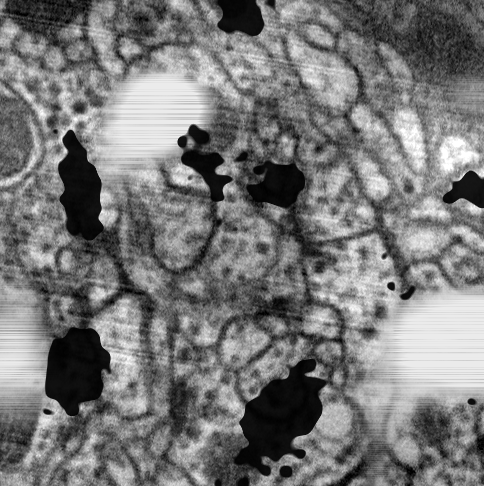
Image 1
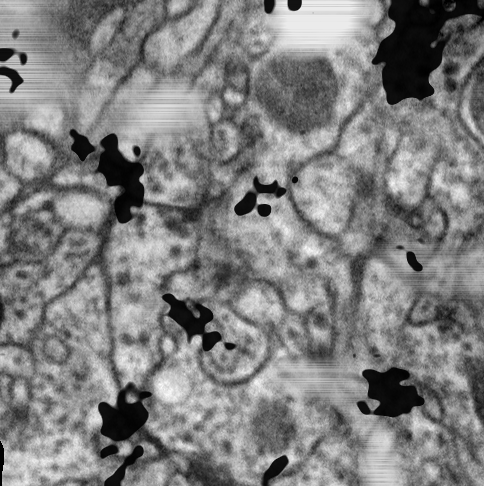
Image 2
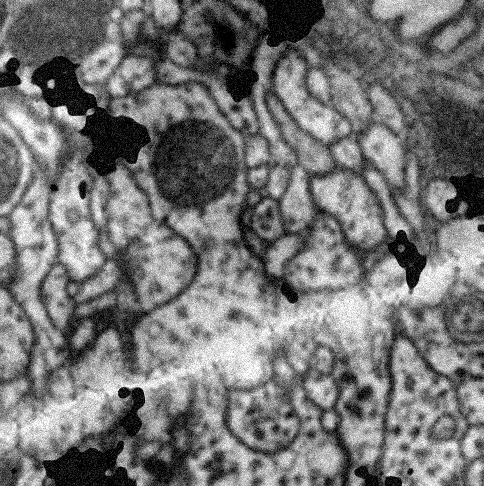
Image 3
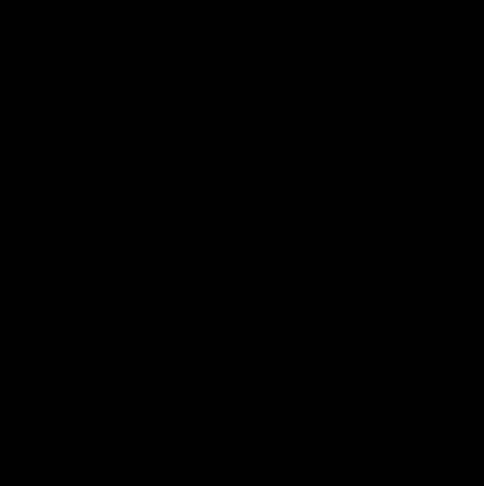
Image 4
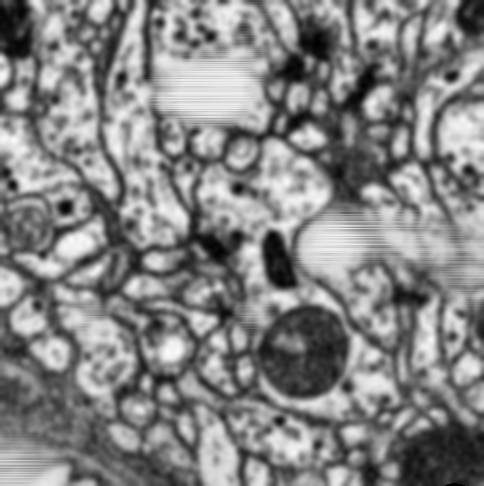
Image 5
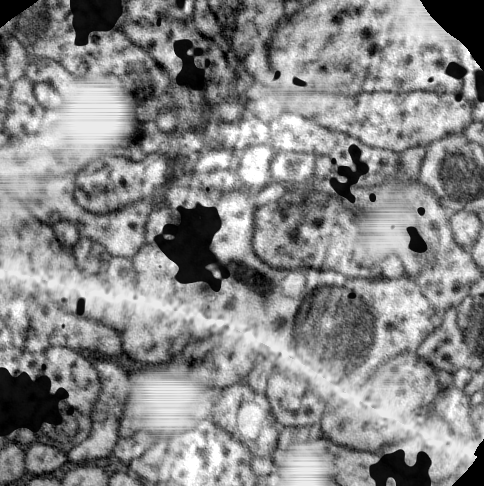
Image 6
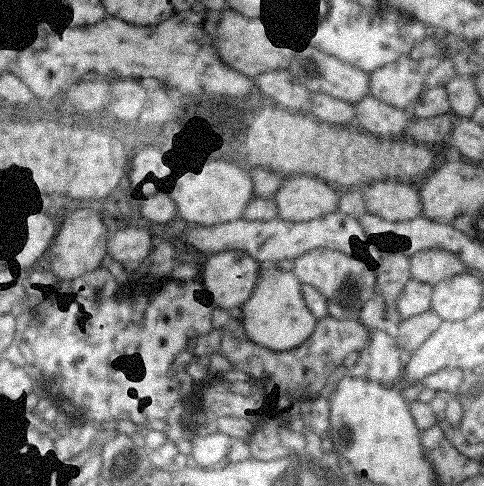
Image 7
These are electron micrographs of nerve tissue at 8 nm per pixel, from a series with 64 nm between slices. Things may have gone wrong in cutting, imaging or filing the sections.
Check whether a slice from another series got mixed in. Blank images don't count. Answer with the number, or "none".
7

